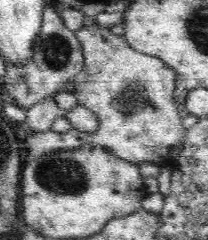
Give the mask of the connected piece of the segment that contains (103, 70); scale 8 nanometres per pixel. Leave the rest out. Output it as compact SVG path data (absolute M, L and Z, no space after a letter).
M83 26L76 31L84 53L84 70L77 78L72 80L75 98L79 106L91 110L99 120L99 127L95 133L86 133L72 128L67 133L60 133L53 129L49 131L35 131L23 144L29 151L28 158L37 159L62 150L75 150L85 144L99 145L113 153L113 155L141 165L141 163L153 163L159 167L170 162L169 153L176 143L185 142L187 129L183 127L181 113L175 102L174 94L177 88L175 70L162 59L147 55L133 49L124 36L113 34L109 28L97 26Z

